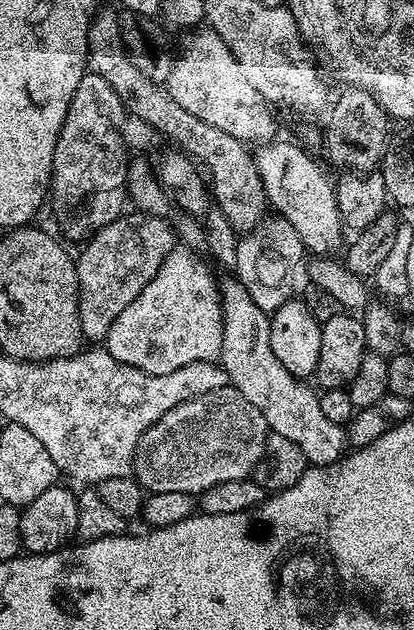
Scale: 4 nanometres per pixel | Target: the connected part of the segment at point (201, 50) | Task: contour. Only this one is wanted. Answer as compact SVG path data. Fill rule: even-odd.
M200 28L187 36L184 55L171 63L171 70L166 79L166 89L181 108L186 108L190 116L206 120L213 128L222 128L230 132L245 144L268 144L277 137L276 122L272 119L273 109L264 97L254 92L250 80L242 73L234 52L226 48L223 40L211 28ZM197 33L197 34L196 34ZM276 134L276 135L275 135Z

